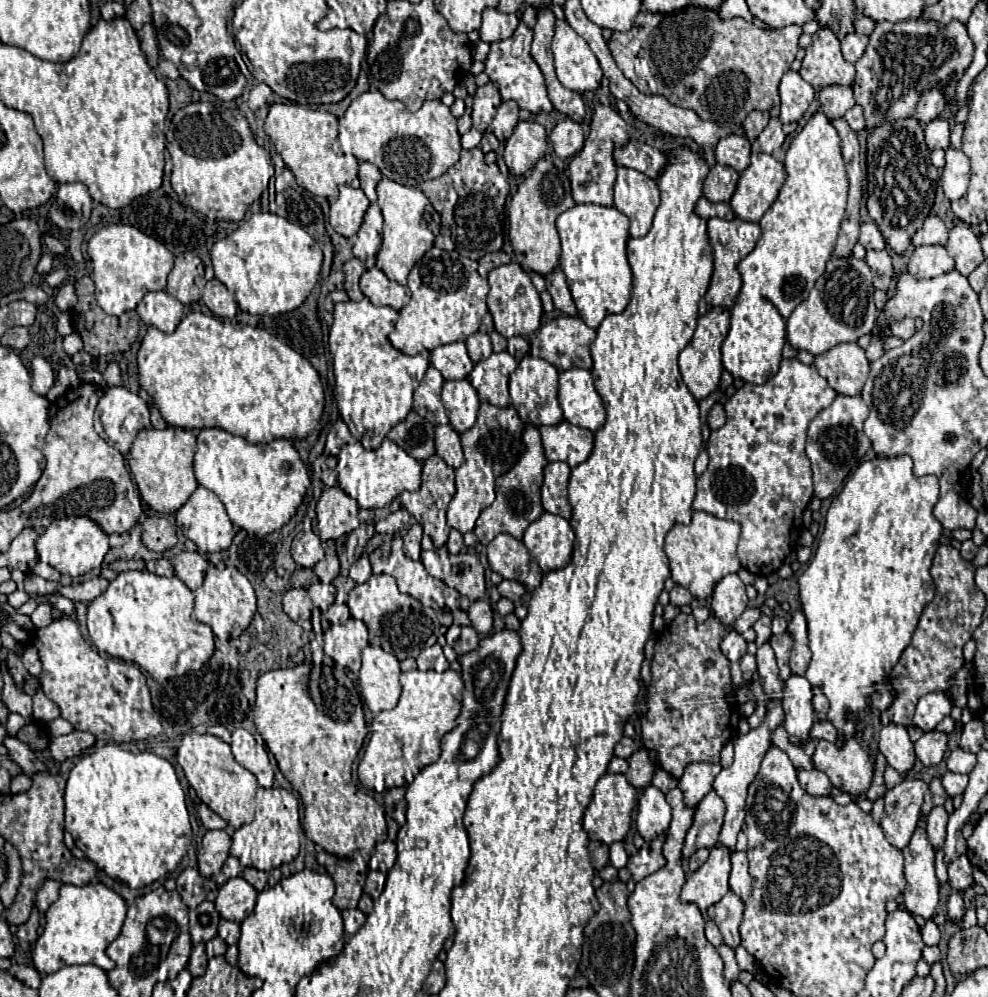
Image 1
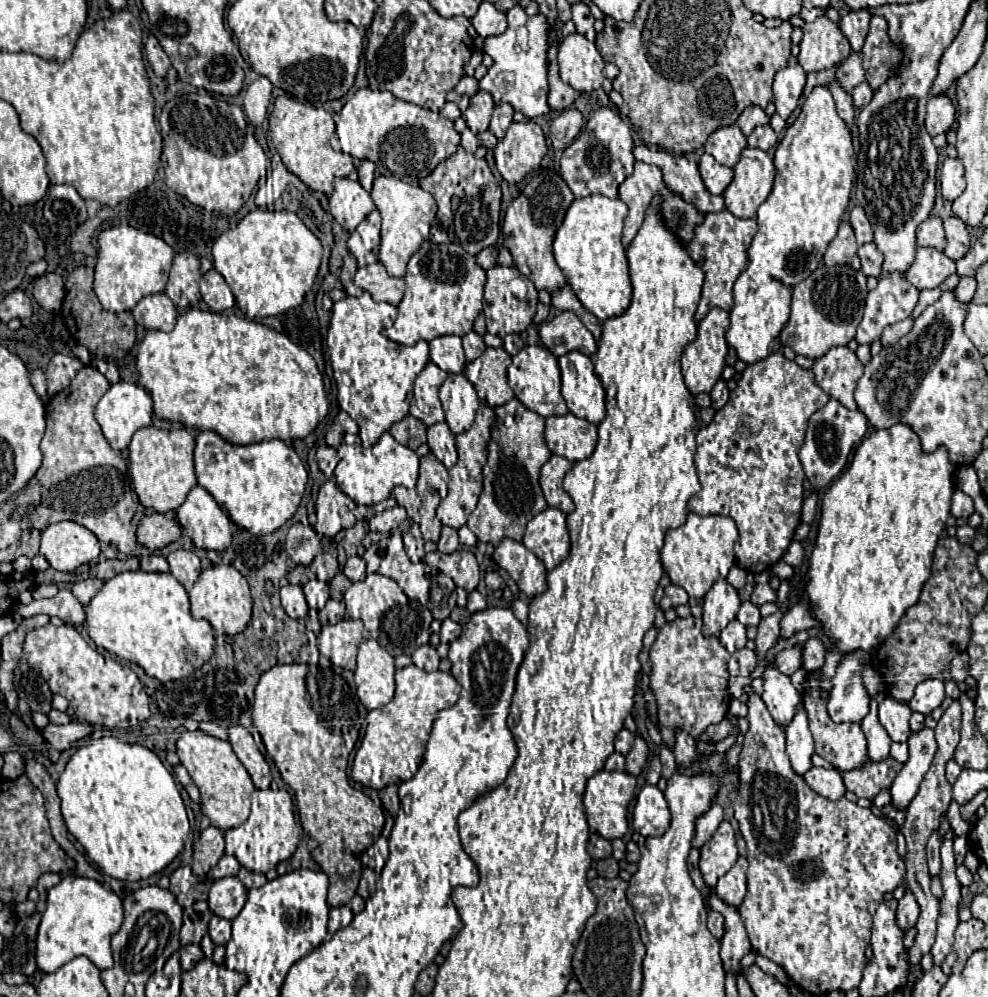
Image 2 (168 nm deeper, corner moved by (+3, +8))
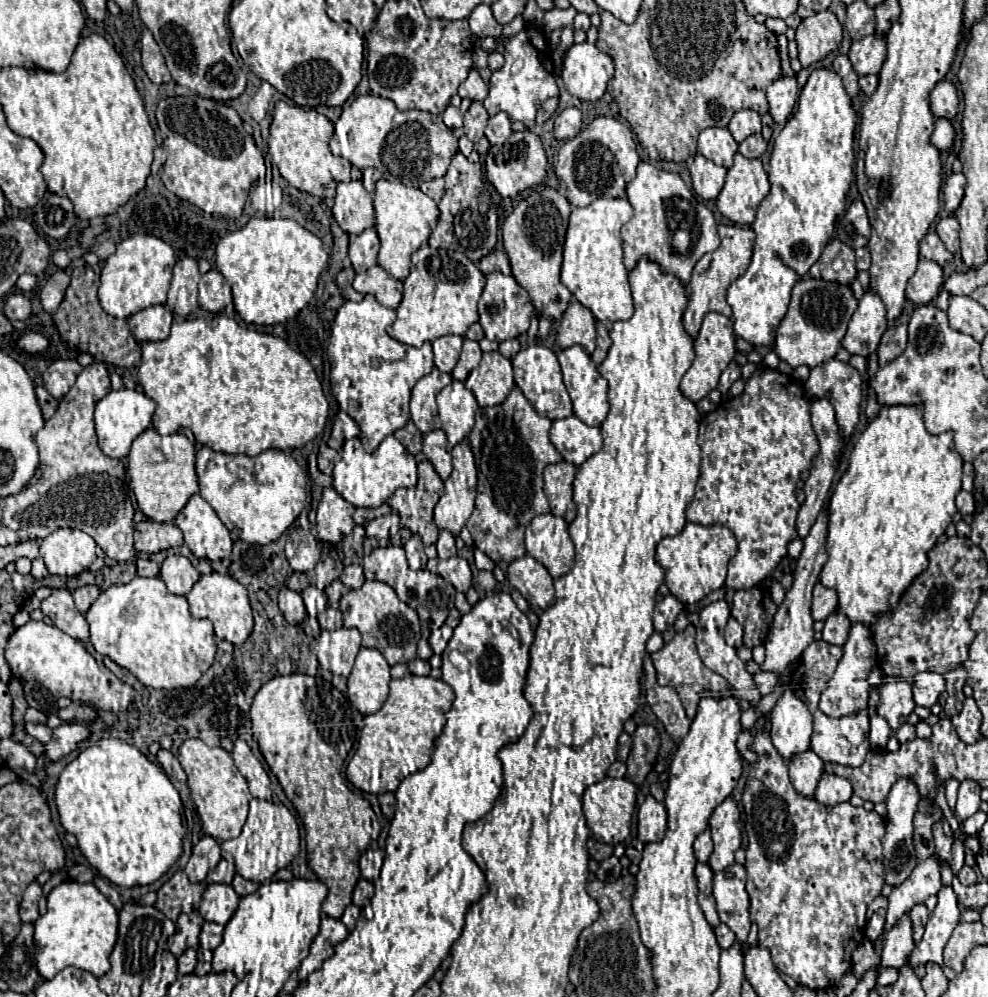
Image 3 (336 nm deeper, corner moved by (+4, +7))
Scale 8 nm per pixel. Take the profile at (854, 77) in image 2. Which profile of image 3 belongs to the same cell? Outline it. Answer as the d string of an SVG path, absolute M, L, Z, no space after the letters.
M872 34L872 36L864 36L856 42L852 42L850 46L850 60L854 70L858 72L858 76L866 76L866 74L878 74L882 68L882 62L886 58L886 34Z

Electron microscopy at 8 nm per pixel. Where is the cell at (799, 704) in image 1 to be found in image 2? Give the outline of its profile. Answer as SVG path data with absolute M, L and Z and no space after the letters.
M799 703L795 717L787 727L783 727L785 737L787 737L787 753L791 759L791 767L797 775L805 775L813 765L811 765L811 755L813 755L813 739L807 723L807 711L803 703Z

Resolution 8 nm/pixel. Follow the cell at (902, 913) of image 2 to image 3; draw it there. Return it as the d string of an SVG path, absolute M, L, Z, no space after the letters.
M902 916L900 922L888 932L888 938L880 956L880 968L896 968L896 970L902 968L912 948L914 948L912 924L908 916Z

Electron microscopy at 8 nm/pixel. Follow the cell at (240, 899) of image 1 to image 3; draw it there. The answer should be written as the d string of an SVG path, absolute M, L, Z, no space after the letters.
M210 884L206 888L206 892L202 894L198 912L206 922L216 922L216 924L226 926L226 922L232 918L232 914L238 908L238 902L240 902L240 898L232 886Z

